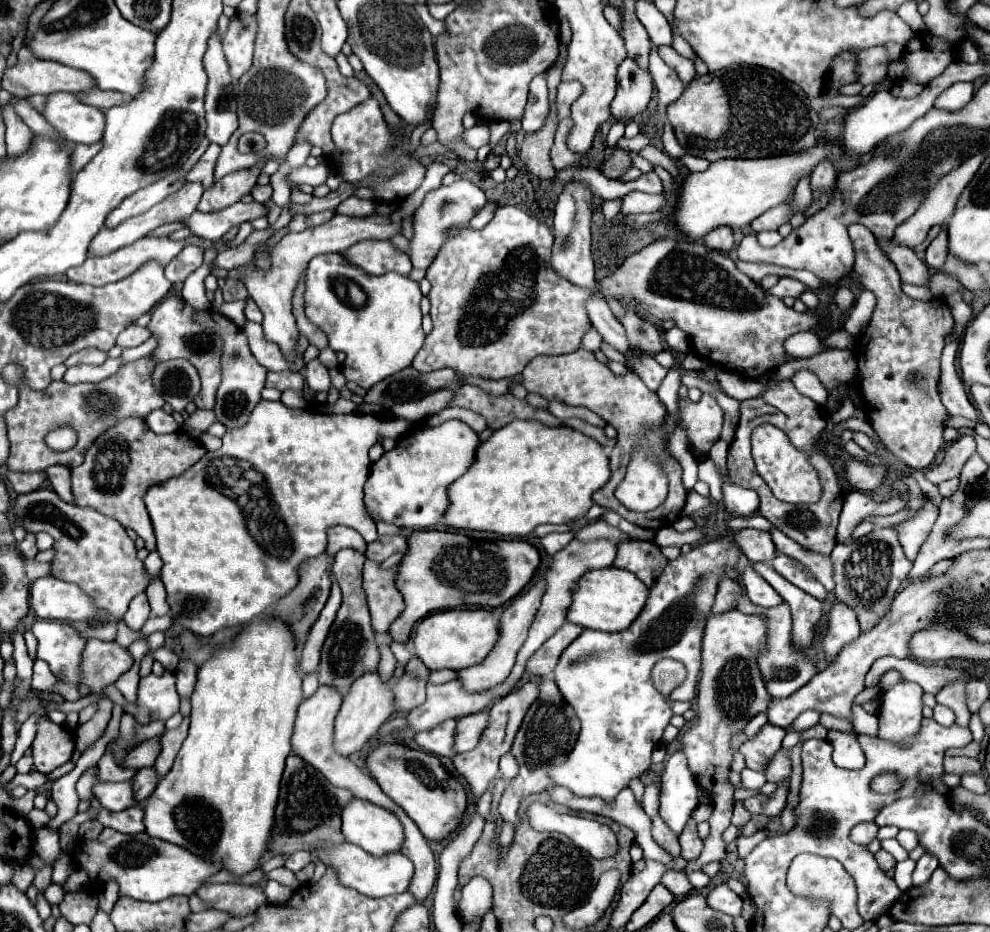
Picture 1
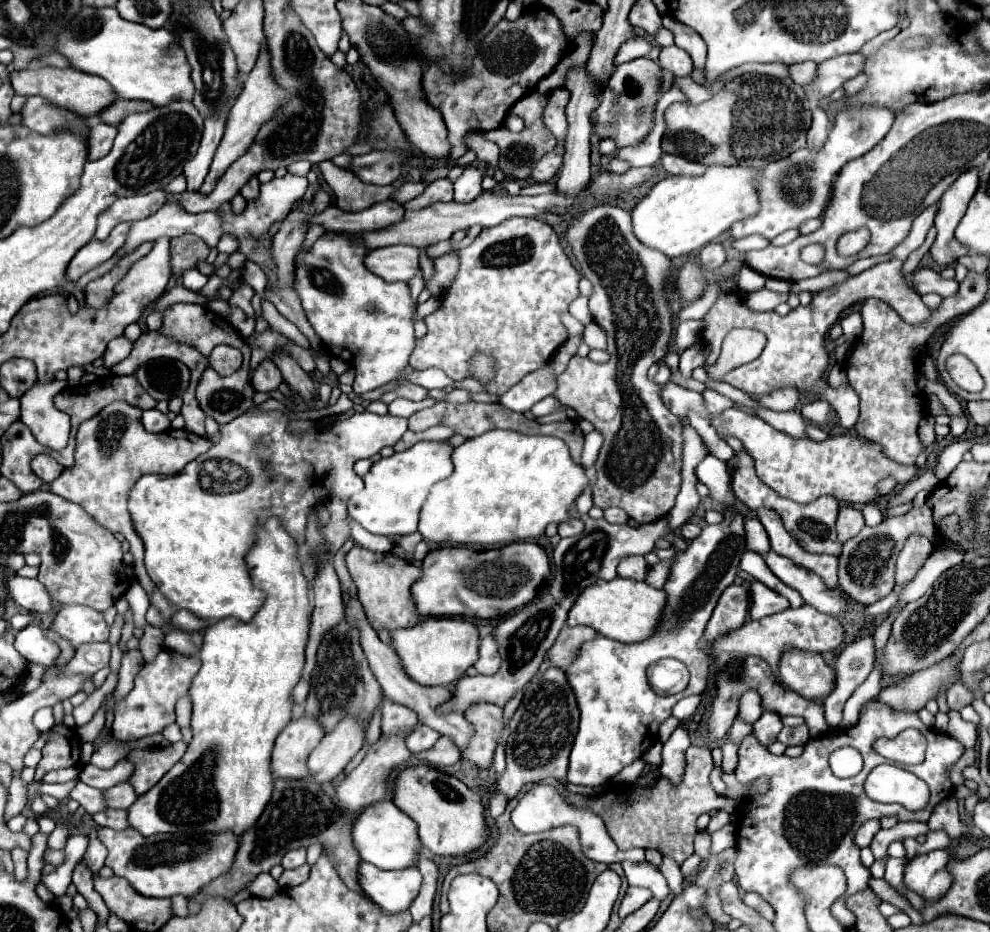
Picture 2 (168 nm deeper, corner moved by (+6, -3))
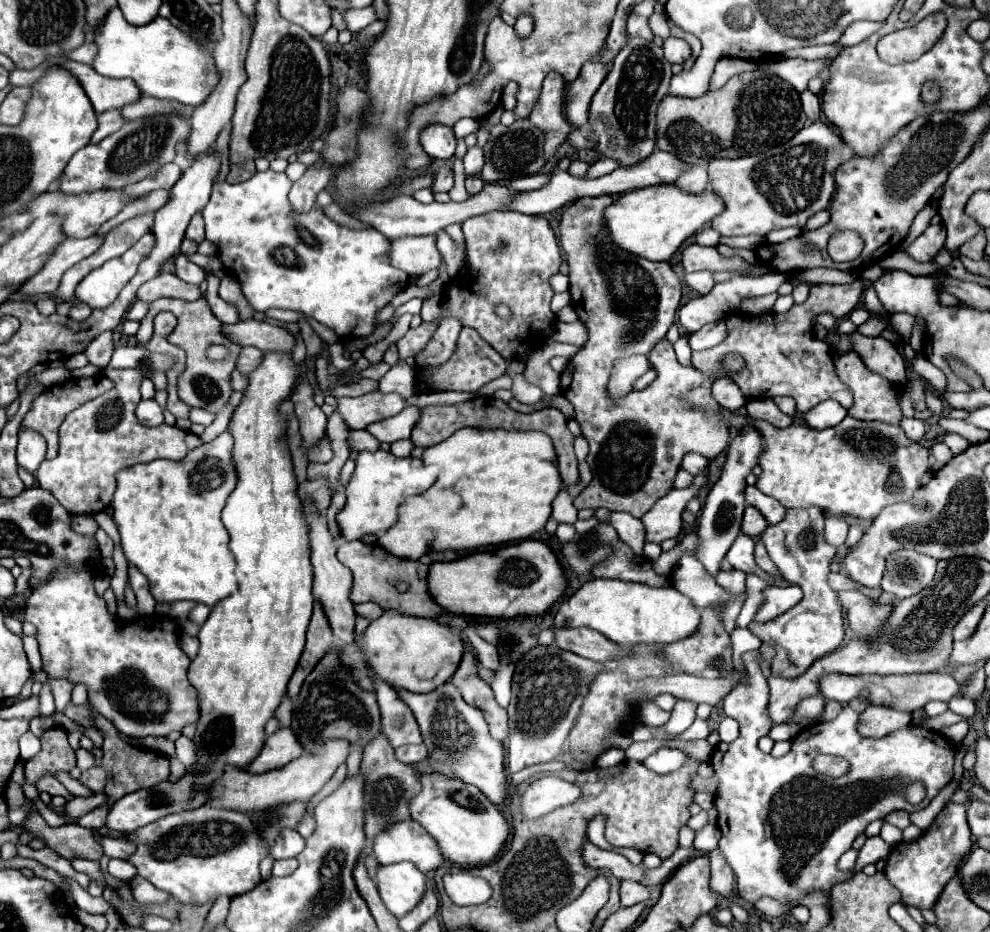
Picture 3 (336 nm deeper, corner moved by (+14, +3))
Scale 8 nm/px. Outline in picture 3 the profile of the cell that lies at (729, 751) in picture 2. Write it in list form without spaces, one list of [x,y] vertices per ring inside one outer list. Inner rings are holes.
[[[723,718],[717,732],[719,732],[719,738],[729,744],[739,736],[739,726],[737,726],[737,722],[733,718]]]

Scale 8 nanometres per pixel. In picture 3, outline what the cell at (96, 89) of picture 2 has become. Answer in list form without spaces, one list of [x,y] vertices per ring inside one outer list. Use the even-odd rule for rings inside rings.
[[[61,60],[57,64],[63,70],[69,70],[73,76],[77,76],[81,88],[85,90],[91,106],[95,108],[97,114],[113,108],[121,108],[121,104],[131,104],[141,96],[137,92],[137,86],[133,80],[115,80],[115,78],[105,78],[97,74],[89,64],[79,64],[71,60]]]

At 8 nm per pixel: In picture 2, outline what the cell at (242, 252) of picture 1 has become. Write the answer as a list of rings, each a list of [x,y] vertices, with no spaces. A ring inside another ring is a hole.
[[[395,200],[373,204],[361,212],[345,212],[337,206],[329,206],[325,212],[311,216],[311,224],[323,224],[331,232],[373,232],[383,226],[391,226],[401,222],[405,214],[403,204]]]

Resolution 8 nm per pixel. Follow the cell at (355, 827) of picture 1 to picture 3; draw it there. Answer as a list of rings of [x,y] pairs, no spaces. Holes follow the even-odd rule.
[[[411,818],[389,824],[375,834],[373,856],[379,864],[413,862],[425,874],[437,870],[445,862],[433,838],[429,838],[427,832]]]

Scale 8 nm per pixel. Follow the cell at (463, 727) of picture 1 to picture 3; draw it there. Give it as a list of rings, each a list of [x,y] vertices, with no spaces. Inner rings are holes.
[[[409,744],[409,746],[397,748],[395,756],[397,756],[397,760],[401,760],[405,764],[415,764],[415,762],[429,758],[429,750],[425,744]]]

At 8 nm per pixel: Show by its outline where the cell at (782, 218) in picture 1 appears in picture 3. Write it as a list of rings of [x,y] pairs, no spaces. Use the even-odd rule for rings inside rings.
[[[819,120],[813,124],[805,124],[801,132],[797,132],[789,142],[779,144],[769,152],[757,156],[745,156],[737,160],[725,160],[725,158],[713,160],[709,164],[709,182],[711,188],[725,200],[725,210],[713,218],[711,226],[721,236],[749,236],[749,234],[765,236],[769,230],[777,230],[777,228],[787,228],[787,226],[803,228],[809,216],[829,206],[831,196],[835,192],[833,174],[839,164],[851,158],[855,158],[851,146],[841,140],[835,128]]]

